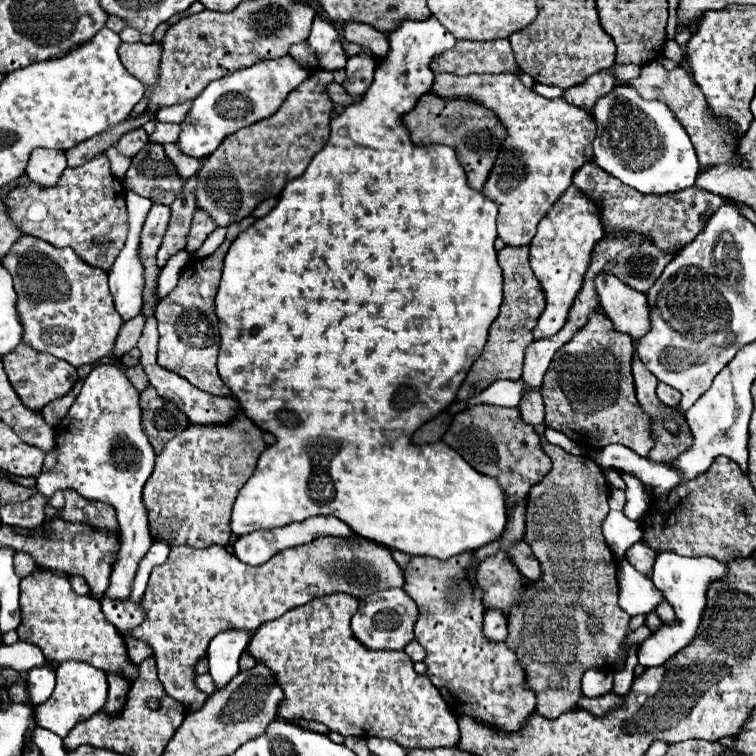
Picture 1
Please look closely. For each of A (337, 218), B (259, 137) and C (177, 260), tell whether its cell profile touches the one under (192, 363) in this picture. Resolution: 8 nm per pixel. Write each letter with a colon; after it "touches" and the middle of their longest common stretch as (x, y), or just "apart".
A: touches (215, 309)
B: touches (239, 221)
C: touches (178, 279)

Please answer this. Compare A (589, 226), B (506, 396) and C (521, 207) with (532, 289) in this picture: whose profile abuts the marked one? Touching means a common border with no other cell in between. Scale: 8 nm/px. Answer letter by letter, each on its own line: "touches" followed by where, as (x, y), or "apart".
A: touches (540, 287)
B: touches (492, 383)
C: touches (516, 246)

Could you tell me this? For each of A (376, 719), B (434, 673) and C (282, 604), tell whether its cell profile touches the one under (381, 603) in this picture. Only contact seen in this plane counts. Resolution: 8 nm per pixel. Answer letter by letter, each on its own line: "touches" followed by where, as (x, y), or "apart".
A: touches (360, 642)
B: touches (416, 607)
C: touches (381, 589)

